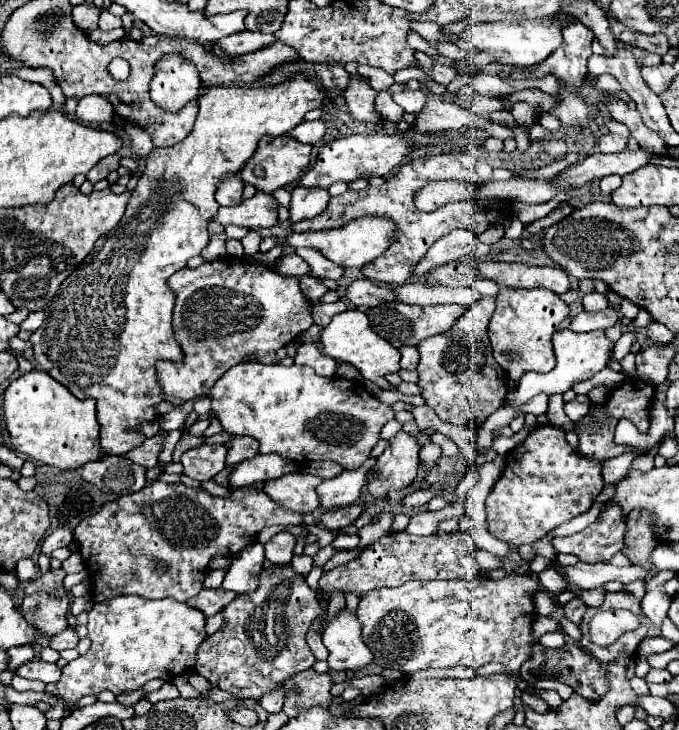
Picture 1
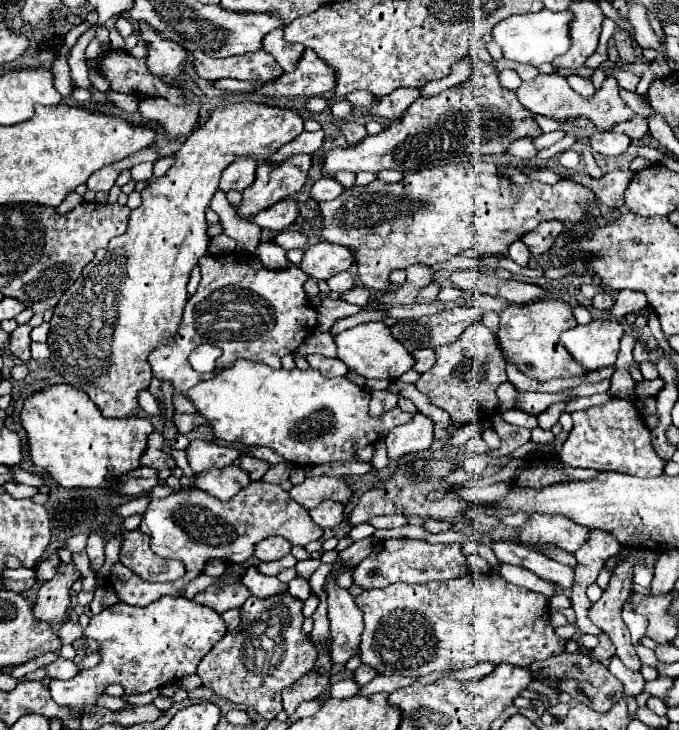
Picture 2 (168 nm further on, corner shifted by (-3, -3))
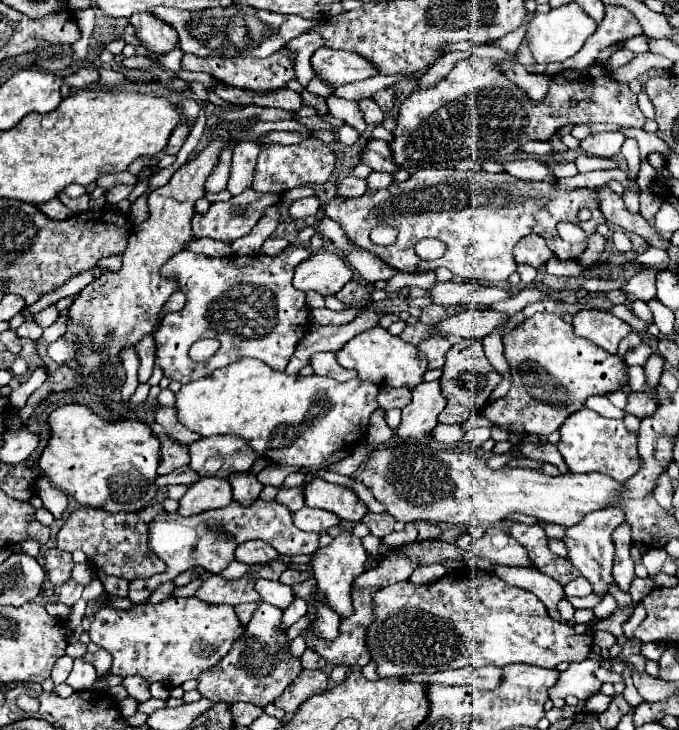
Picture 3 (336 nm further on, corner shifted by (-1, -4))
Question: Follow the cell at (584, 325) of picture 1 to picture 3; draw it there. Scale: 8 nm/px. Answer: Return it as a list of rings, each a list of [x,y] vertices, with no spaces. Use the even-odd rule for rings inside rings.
[[[645,268],[645,272],[635,274],[631,280],[625,282],[623,290],[627,294],[627,300],[643,300],[649,302],[655,298],[655,274],[659,268]]]

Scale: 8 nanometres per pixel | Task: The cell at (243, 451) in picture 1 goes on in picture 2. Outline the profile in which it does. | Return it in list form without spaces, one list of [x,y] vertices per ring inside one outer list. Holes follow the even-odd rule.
[[[251,455],[239,457],[237,465],[239,465],[243,471],[247,471],[247,475],[249,475],[251,481],[261,481],[261,477],[265,475],[265,471],[269,469],[269,463],[267,463],[267,461],[261,461],[261,459],[251,457]]]

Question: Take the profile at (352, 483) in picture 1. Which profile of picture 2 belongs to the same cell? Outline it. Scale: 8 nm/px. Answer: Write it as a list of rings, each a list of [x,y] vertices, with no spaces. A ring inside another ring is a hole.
[[[323,501],[321,505],[313,507],[309,511],[311,519],[315,525],[319,525],[321,529],[325,527],[337,527],[343,521],[343,505],[337,505],[335,501]]]

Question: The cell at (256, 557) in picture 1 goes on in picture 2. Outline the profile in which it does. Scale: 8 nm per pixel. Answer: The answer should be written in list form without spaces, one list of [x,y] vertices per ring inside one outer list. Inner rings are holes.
[[[249,567],[241,583],[259,599],[267,599],[273,595],[281,595],[287,591],[287,583],[281,583],[277,577],[267,577],[257,571],[257,567]]]

